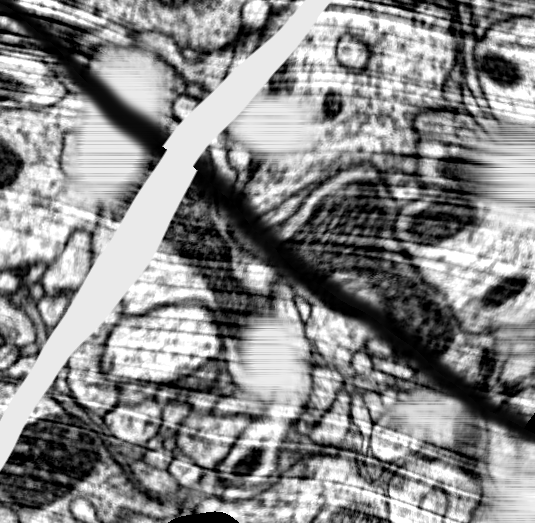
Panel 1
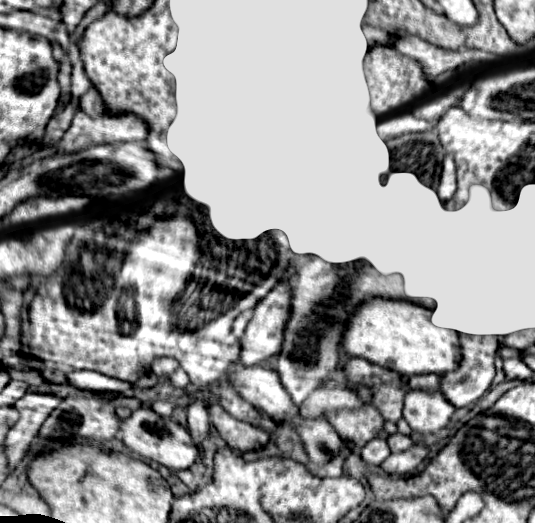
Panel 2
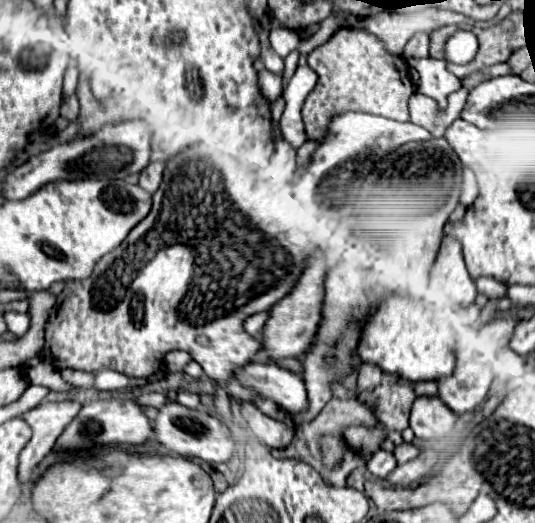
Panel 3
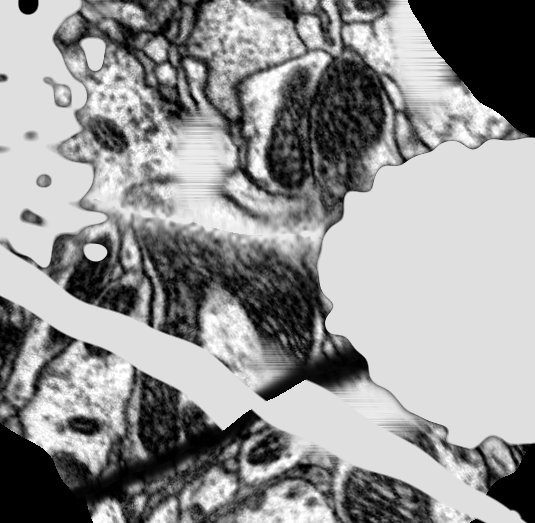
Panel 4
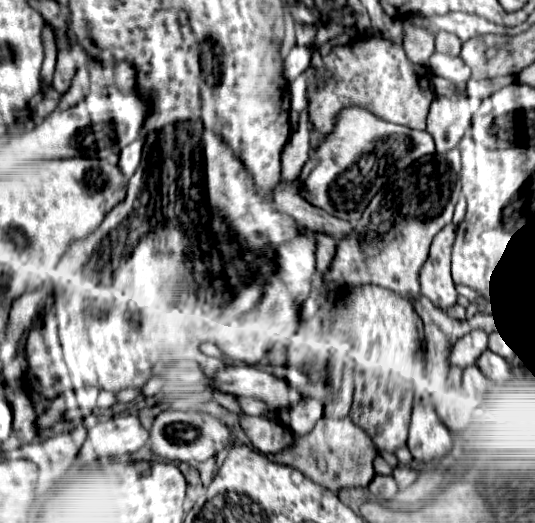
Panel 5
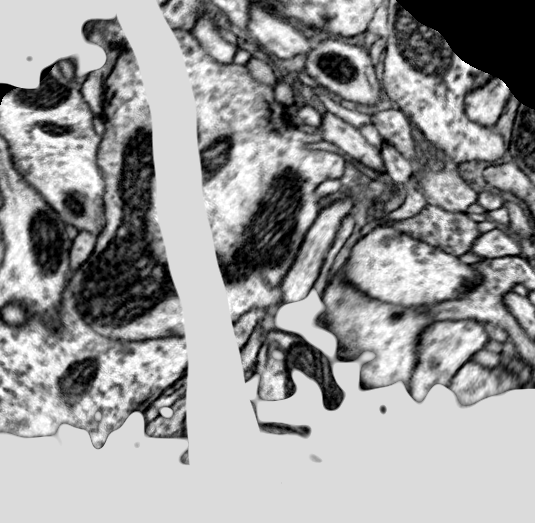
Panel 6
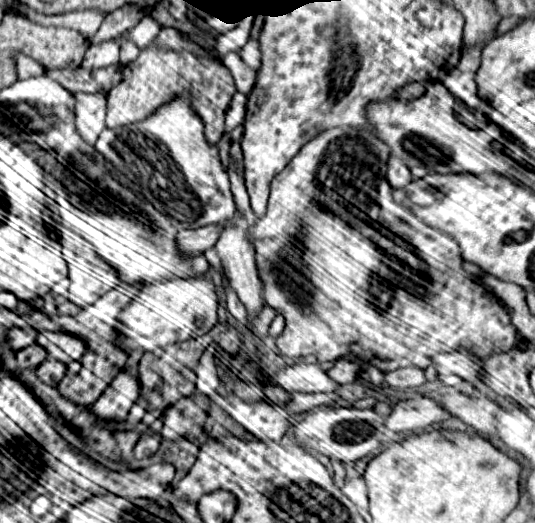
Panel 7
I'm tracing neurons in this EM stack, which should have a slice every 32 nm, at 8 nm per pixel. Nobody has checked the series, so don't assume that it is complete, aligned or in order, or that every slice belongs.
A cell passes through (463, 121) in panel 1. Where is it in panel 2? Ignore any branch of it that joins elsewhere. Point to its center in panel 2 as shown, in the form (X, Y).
(87, 131)

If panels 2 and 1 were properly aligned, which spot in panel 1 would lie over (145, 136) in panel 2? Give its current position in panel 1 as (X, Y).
(414, 128)

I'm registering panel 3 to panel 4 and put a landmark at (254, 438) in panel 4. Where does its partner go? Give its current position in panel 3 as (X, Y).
(182, 407)

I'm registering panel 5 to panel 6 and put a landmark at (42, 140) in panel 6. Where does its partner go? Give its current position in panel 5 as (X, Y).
(17, 210)

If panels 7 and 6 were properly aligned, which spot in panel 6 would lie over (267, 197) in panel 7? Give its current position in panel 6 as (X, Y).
(241, 315)

